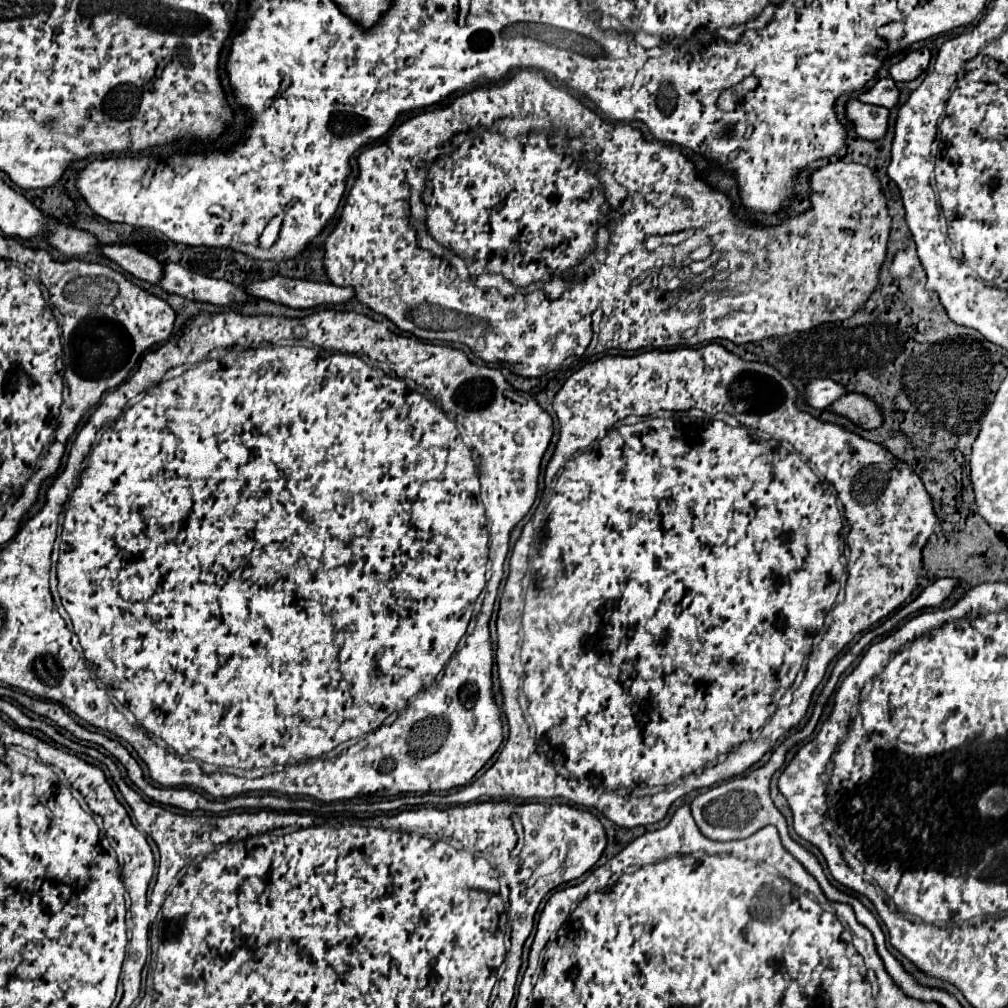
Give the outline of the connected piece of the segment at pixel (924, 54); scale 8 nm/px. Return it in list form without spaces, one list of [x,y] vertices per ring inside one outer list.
[[[928,48],[914,50],[902,62],[898,62],[890,68],[890,76],[896,82],[910,82],[910,80],[918,78],[922,72],[926,72],[928,64],[930,64],[930,50]]]

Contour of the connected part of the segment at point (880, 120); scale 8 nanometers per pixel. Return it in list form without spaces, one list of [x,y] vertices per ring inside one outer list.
[[[850,100],[846,106],[846,116],[854,122],[856,134],[864,140],[880,140],[888,130],[890,110],[882,106],[870,106],[860,100]]]

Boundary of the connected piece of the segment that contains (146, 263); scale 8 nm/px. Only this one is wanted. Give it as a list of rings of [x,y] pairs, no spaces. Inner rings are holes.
[[[104,244],[104,256],[114,260],[118,266],[122,266],[132,276],[146,280],[150,284],[160,284],[160,280],[164,276],[164,266],[156,258],[152,258],[146,252],[140,252],[132,246]]]

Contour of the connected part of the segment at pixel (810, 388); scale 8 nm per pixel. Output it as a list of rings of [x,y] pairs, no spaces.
[[[810,380],[806,386],[806,402],[814,408],[828,408],[832,402],[836,402],[840,396],[846,394],[846,388],[834,380]]]

